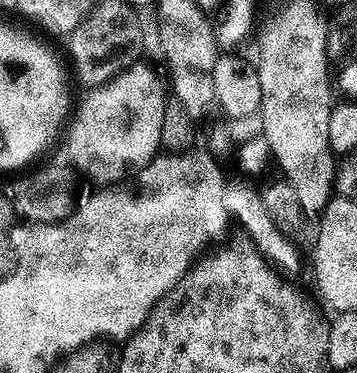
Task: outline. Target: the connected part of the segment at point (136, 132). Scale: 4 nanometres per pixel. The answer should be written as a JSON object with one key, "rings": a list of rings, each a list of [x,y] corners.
{"rings":[[[137,60],[125,66],[111,81],[89,91],[88,99],[77,110],[75,107],[70,118],[72,127],[68,130],[67,161],[90,181],[97,182],[97,187],[125,181],[155,158],[161,149],[166,101],[166,86],[162,78],[161,82],[143,60]]]}

